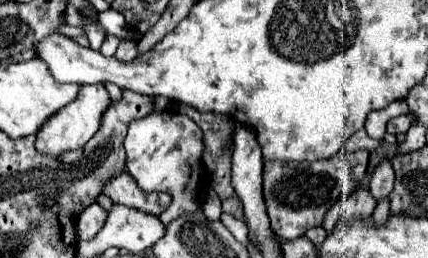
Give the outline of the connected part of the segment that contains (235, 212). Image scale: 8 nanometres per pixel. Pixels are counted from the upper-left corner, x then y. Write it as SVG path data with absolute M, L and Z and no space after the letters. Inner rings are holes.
M229 197L223 201L223 211L237 217L237 219L243 219L243 205L237 197Z

